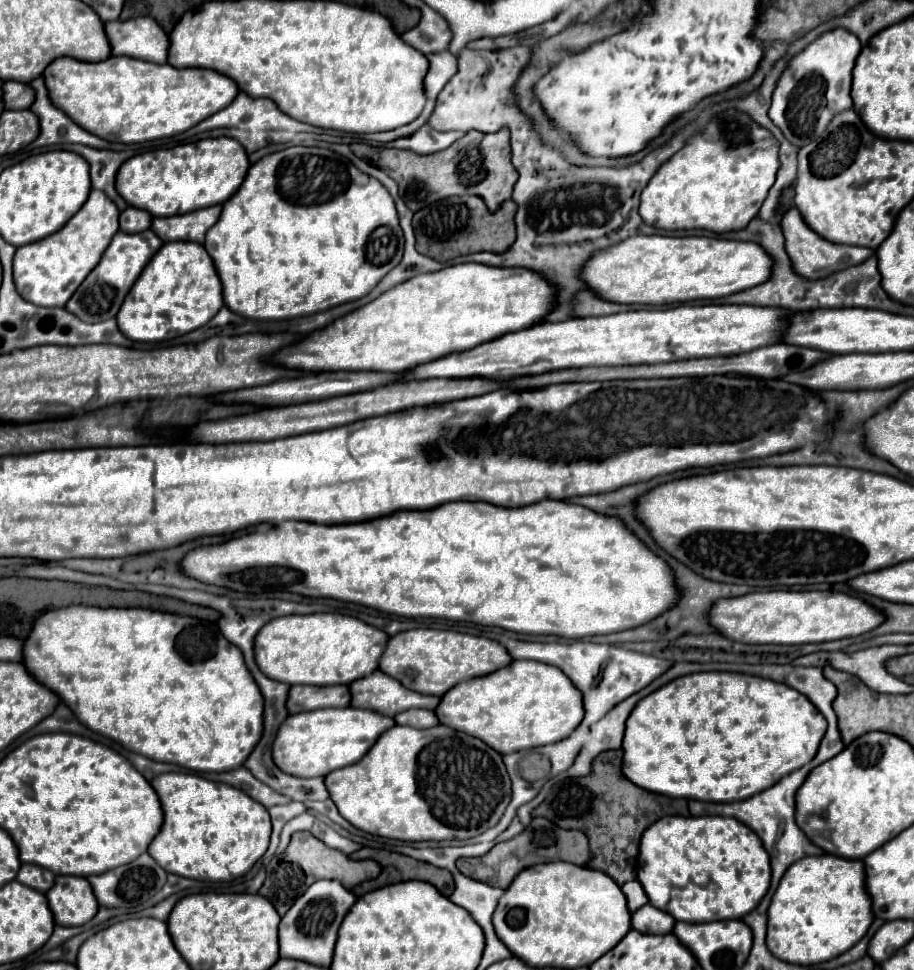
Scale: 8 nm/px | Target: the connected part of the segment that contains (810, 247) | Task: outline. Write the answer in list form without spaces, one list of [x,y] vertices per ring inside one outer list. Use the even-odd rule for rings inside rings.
[[[793,205],[789,207],[783,215],[781,215],[781,231],[785,235],[785,249],[791,255],[791,261],[795,263],[793,269],[807,277],[807,279],[819,279],[819,277],[827,277],[829,273],[835,273],[837,269],[845,269],[849,265],[861,263],[863,259],[867,259],[873,251],[865,249],[865,247],[851,247],[851,245],[841,245],[841,243],[833,243],[827,241],[823,237],[819,237],[819,233],[815,233],[803,219],[803,215],[799,213],[799,209]]]

